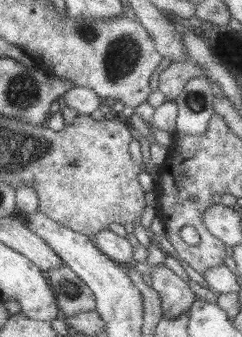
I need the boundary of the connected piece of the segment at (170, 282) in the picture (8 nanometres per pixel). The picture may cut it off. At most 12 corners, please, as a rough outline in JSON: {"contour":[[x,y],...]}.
{"contour":[[165,265],[148,282],[159,293],[165,318],[185,314],[197,299]]}

